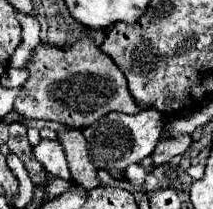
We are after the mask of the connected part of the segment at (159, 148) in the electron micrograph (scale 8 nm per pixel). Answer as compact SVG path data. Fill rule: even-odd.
M190 135L158 139L158 143L156 143L154 151L152 151L152 165L158 167L158 165L168 163L172 157L182 155L190 145L192 145L192 137Z

